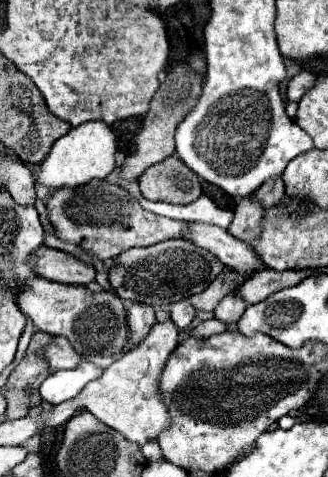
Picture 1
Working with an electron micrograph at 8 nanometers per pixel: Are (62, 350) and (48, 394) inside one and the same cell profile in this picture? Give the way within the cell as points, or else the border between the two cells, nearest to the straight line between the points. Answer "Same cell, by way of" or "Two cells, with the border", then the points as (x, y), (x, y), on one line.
Two cells, with the border (55, 370), (75, 369), (86, 360)

